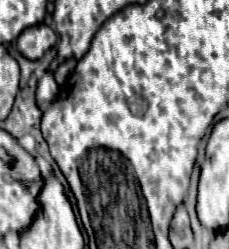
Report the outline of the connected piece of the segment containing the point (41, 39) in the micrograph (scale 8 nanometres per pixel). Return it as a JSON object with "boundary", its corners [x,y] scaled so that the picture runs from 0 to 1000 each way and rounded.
{"boundary":[[[162,96],[135,104],[118,120],[100,120],[100,137],[83,137],[74,153],[74,201],[135,241],[170,241],[214,193],[231,193],[249,169],[249,137],[197,104],[197,96]]]}

